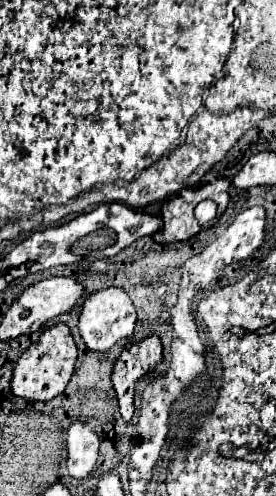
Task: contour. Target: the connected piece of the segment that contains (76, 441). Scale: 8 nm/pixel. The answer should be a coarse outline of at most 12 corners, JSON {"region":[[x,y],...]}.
{"region":[[81,422],[69,426],[67,468],[89,478],[99,456],[99,436]]}

